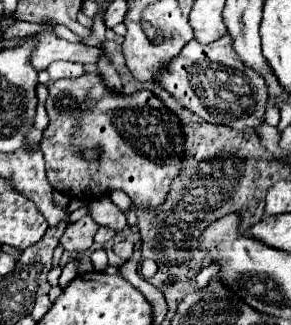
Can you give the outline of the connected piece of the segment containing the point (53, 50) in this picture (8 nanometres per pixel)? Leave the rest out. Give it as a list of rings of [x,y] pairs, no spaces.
[[[41,31],[35,33],[35,37],[37,37],[37,45],[29,57],[35,71],[47,69],[53,61],[73,61],[73,63],[83,63],[93,67],[101,55],[101,47],[69,43],[57,37],[53,31]]]

